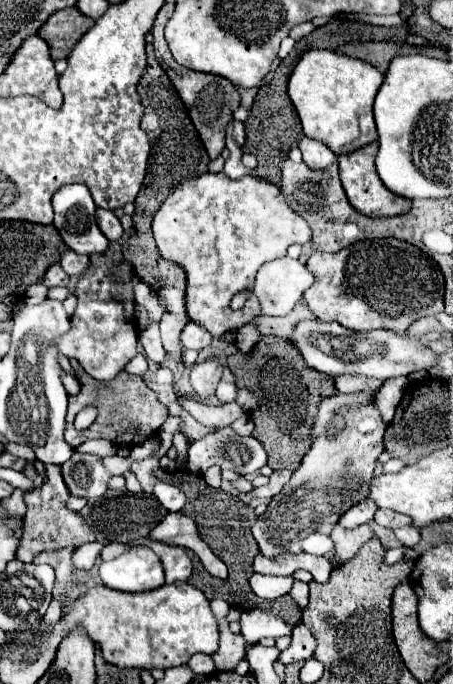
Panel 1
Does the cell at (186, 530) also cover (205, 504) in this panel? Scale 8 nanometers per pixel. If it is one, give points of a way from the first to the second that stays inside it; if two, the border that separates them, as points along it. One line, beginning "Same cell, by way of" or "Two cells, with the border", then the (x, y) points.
Two cells, with the border (181, 513), (194, 520), (202, 540), (226, 564), (229, 576), (224, 581)

